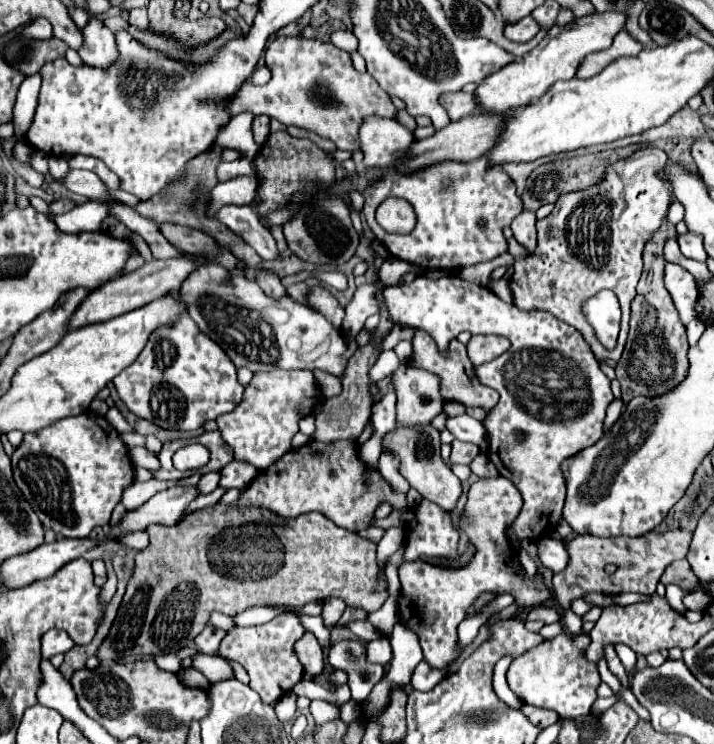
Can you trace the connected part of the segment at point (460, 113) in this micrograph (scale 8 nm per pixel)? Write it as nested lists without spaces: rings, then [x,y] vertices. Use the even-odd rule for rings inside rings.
[[[463,91],[443,93],[443,97],[439,97],[439,101],[447,109],[451,121],[459,121],[459,119],[471,115],[471,105],[475,105],[475,101],[471,101],[471,95],[463,93]]]

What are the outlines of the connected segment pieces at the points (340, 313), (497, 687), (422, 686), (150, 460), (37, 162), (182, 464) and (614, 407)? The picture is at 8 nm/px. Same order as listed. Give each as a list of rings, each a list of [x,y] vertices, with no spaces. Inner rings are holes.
[[[313,287],[307,295],[309,299],[309,307],[315,309],[317,313],[321,313],[323,317],[327,317],[327,321],[337,329],[341,331],[341,323],[343,323],[343,317],[345,317],[345,309],[339,305],[339,301],[323,287]]]
[[[505,656],[497,662],[493,672],[493,688],[498,698],[512,709],[519,710],[523,703],[509,689],[506,681],[506,672],[511,664],[512,657]]]
[[[457,659],[447,663],[445,669],[431,669],[425,661],[421,661],[417,665],[417,669],[415,669],[415,673],[413,673],[413,679],[411,679],[413,689],[417,689],[417,691],[431,691],[437,683],[441,683],[441,679],[445,679],[449,675],[449,669],[451,669],[453,663],[457,663]]]
[[[134,447],[129,451],[133,463],[137,466],[144,467],[146,469],[158,469],[160,463],[158,459],[147,452],[143,447]]]
[[[33,151],[31,153],[31,167],[35,169],[35,171],[39,171],[39,173],[47,173],[49,169],[47,169],[47,153],[43,153],[43,151]]]
[[[193,443],[193,445],[187,445],[187,447],[179,449],[172,460],[173,465],[179,471],[189,471],[189,469],[203,467],[209,461],[209,453],[207,453],[207,449],[203,449],[203,445]]]
[[[613,401],[613,403],[609,405],[609,409],[607,409],[607,417],[605,417],[605,433],[609,433],[611,425],[619,419],[619,415],[621,415],[621,407],[623,407],[623,401]]]

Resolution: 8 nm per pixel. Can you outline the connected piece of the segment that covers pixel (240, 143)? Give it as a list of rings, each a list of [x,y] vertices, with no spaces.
[[[239,113],[233,115],[231,121],[221,129],[219,137],[217,137],[217,145],[225,147],[225,149],[237,149],[241,151],[247,159],[255,159],[255,153],[259,153],[259,145],[253,141],[253,133],[251,133],[251,123],[253,123],[253,113]]]

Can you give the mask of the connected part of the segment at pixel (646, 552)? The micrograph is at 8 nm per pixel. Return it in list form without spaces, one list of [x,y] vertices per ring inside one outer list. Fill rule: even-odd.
[[[665,531],[665,533],[647,533],[643,537],[617,537],[617,539],[603,539],[591,535],[577,535],[573,541],[567,543],[569,551],[569,565],[561,573],[555,573],[553,585],[557,593],[557,603],[569,609],[571,601],[583,597],[583,593],[599,591],[599,593],[641,593],[653,595],[663,575],[665,567],[675,559],[685,559],[687,543],[691,543],[691,533],[687,531]],[[607,565],[617,565],[615,573],[607,573]]]

